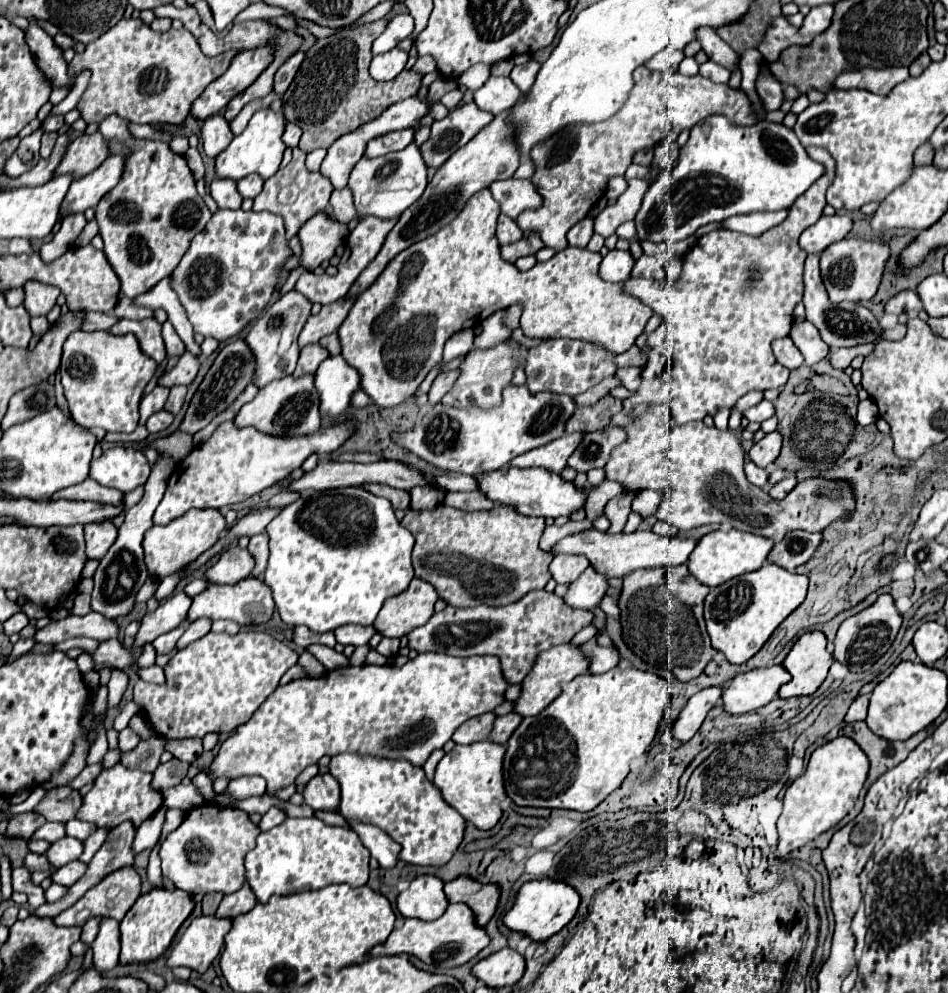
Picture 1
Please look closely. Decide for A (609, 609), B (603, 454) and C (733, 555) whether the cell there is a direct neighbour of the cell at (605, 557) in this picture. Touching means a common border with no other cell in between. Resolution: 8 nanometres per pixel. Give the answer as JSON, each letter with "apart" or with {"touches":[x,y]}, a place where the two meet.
{"A":"apart","B":"apart","C":{"touches":[691,552]}}

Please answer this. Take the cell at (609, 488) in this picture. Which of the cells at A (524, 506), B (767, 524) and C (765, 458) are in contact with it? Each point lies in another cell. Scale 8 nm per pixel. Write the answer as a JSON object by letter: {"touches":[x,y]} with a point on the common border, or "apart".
{"A":{"touches":[586,497]},"B":{"touches":[616,481]},"C":"apart"}

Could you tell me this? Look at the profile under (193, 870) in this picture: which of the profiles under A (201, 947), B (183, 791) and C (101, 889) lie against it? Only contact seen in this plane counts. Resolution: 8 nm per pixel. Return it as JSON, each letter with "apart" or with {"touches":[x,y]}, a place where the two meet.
{"A":"apart","B":{"touches":[194,807]},"C":"apart"}

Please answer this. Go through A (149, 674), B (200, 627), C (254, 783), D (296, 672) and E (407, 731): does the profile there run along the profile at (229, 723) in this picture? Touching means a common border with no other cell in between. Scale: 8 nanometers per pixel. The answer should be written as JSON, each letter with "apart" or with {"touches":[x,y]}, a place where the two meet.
{"A":{"touches":[153,682]},"B":{"touches":[195,640]},"C":"apart","D":{"touches":[285,672]},"E":{"touches":[253,714]}}

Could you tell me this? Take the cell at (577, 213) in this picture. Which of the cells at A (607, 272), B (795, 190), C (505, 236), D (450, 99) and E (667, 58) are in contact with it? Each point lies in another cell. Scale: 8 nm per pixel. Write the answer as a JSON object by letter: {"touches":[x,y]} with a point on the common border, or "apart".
{"A":"apart","B":{"touches":[730,121]},"C":{"touches":[518,226]},"D":"apart","E":{"touches":[652,68]}}

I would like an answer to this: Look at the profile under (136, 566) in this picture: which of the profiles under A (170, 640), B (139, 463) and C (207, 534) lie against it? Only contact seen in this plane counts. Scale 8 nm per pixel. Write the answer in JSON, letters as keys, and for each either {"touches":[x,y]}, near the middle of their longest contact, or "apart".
{"A":"apart","B":{"touches":[147,478]},"C":{"touches":[143,551]}}

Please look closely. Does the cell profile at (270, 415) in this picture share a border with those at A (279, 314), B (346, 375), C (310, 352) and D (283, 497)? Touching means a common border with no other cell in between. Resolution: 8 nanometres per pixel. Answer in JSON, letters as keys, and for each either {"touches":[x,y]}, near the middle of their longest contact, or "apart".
{"A":{"touches":[276,379]},"B":{"touches":[318,395]},"C":{"touches":[302,376]},"D":"apart"}

